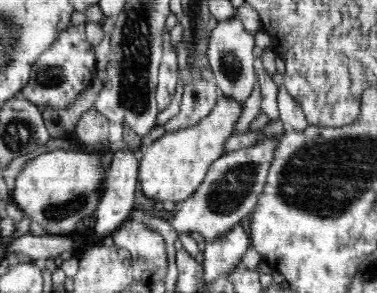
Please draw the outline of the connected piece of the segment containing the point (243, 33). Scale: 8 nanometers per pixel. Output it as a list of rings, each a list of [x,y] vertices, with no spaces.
[[[237,19],[218,21],[216,28],[212,30],[207,44],[207,60],[215,76],[214,82],[224,98],[231,98],[242,103],[251,96],[257,82],[254,69],[254,35],[248,33],[242,22]]]

